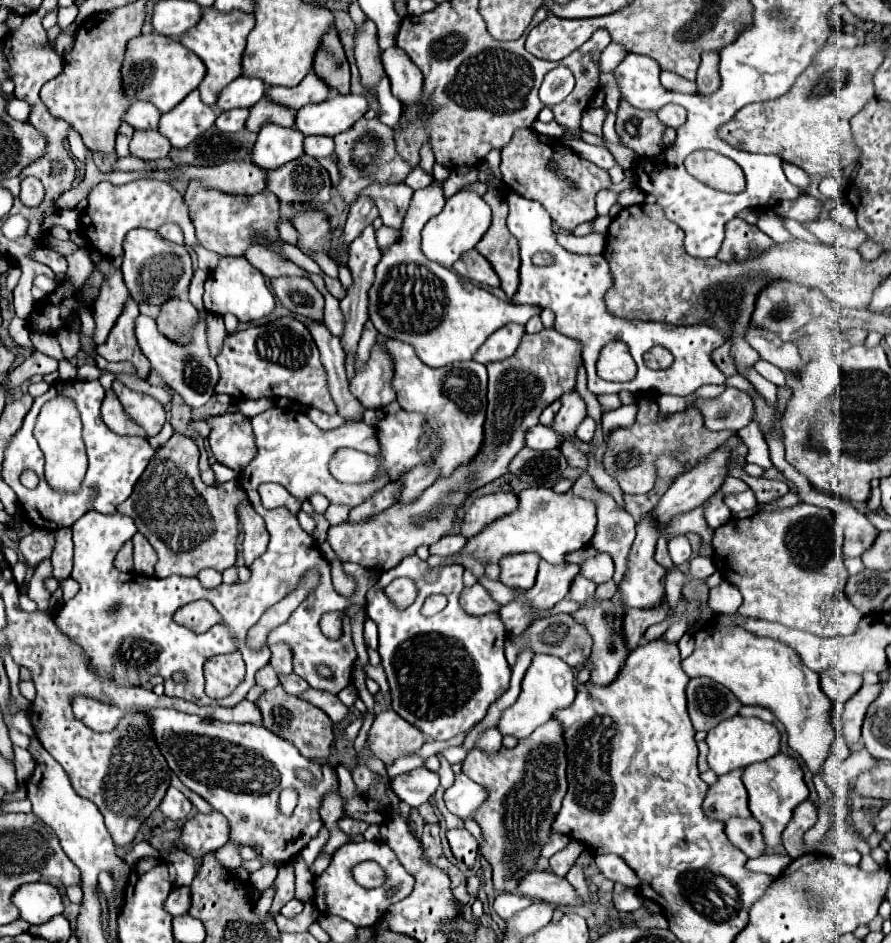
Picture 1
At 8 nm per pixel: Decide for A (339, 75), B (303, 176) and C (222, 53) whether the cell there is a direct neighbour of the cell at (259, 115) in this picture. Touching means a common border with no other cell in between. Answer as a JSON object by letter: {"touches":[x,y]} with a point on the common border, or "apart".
{"A":"apart","B":"apart","C":"apart"}

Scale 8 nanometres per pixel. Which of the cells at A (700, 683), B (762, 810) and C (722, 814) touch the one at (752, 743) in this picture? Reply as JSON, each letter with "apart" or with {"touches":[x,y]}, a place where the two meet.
{"A":{"touches":[721,721]},"B":{"touches":[761,761]},"C":{"touches":[730,772]}}

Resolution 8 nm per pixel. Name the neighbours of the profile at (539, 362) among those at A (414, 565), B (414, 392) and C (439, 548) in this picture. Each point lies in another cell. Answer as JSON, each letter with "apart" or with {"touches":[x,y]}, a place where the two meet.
{"A":{"touches":[397,563]},"B":{"touches":[475,455]},"C":{"touches":[438,540]}}

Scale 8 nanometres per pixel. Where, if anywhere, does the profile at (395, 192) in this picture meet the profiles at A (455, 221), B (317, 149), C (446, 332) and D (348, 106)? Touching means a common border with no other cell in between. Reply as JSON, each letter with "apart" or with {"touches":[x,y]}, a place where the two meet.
{"A":"apart","B":"apart","C":{"touches":[407,209]},"D":"apart"}

